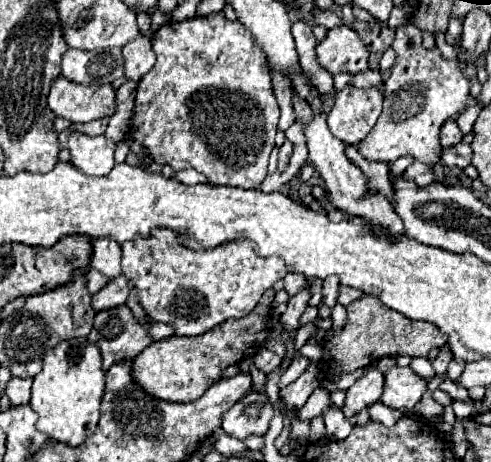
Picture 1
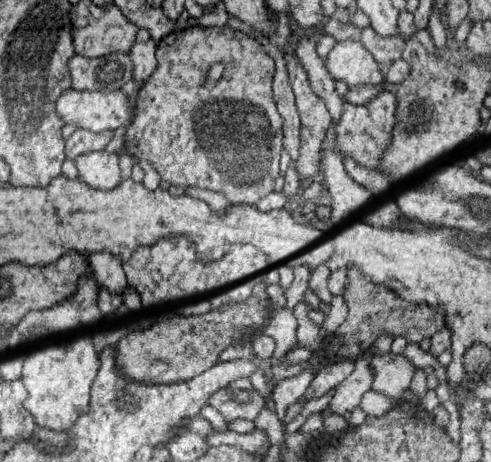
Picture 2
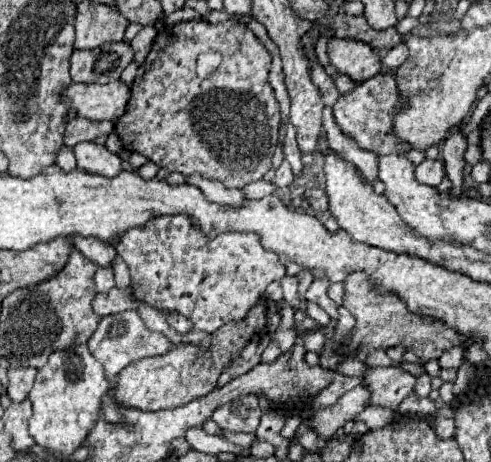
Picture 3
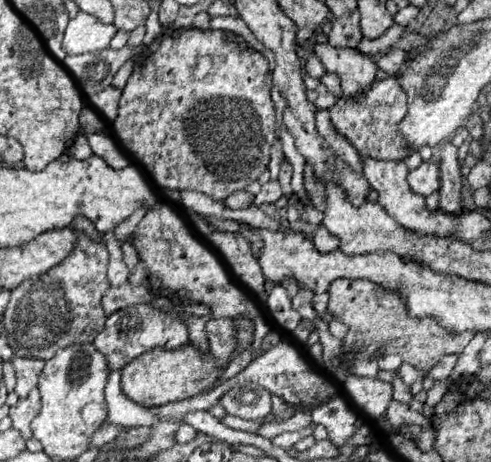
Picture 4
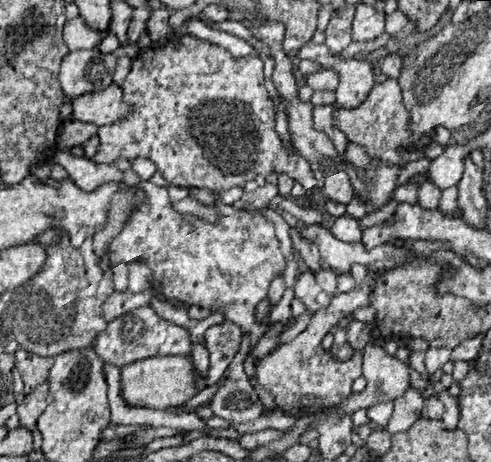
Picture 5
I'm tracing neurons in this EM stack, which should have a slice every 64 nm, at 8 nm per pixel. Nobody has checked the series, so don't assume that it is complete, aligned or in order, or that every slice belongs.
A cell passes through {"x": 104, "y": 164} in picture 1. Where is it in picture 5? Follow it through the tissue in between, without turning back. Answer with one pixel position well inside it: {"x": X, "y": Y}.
{"x": 87, "y": 175}

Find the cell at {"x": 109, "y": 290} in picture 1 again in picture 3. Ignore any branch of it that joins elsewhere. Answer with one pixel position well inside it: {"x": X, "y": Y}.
{"x": 118, "y": 300}

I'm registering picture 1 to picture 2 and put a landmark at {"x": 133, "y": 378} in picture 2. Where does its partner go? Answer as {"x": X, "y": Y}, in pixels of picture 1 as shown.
{"x": 141, "y": 400}

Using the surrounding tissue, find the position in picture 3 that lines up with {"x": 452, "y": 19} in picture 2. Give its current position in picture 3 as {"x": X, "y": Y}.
{"x": 447, "y": 6}

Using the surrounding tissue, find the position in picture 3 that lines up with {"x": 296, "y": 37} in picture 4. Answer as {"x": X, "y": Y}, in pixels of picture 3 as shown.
{"x": 303, "y": 32}

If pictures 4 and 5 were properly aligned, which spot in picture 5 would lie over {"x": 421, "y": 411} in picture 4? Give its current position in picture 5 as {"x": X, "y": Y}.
{"x": 447, "y": 393}

